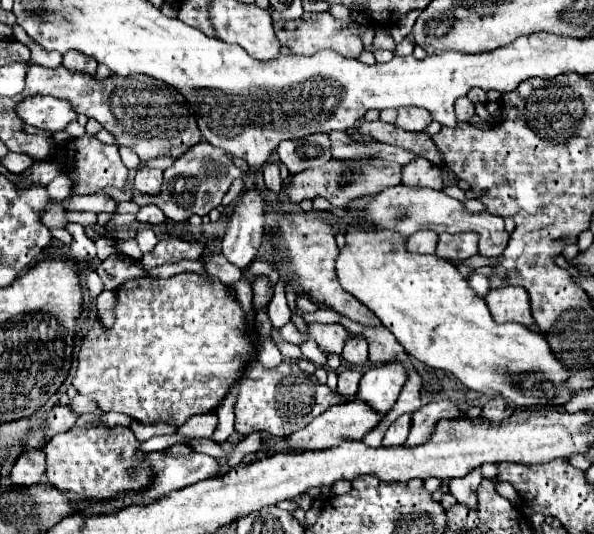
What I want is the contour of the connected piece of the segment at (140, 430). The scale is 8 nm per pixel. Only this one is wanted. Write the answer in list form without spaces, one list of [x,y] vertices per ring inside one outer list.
[[[133,421],[133,427],[131,431],[135,433],[135,437],[139,441],[147,441],[151,437],[157,437],[157,435],[165,435],[165,433],[175,433],[177,427],[173,425],[165,425],[165,423],[157,423],[157,425],[143,425],[139,421]]]

